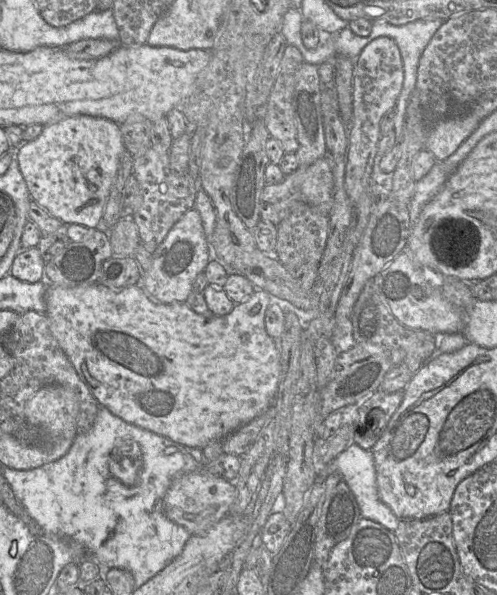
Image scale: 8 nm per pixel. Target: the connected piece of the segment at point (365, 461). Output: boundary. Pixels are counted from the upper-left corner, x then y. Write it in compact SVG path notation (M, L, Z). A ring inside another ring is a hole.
M352 443L324 471L319 471L319 477L326 478L330 473L335 471L342 474L353 492L363 518L378 522L392 532L397 529L400 519L395 516L392 510L379 497L374 456L371 450L365 450L357 444Z

